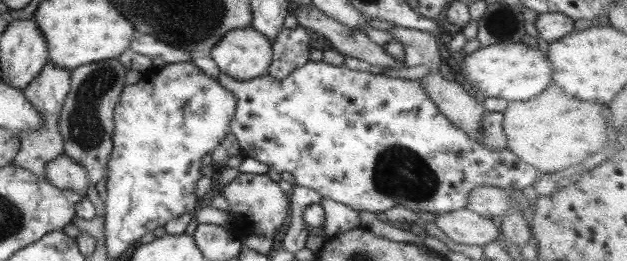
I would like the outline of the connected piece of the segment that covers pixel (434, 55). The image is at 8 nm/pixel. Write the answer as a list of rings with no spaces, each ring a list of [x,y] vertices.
[[[400,26],[391,27],[386,32],[390,32],[392,39],[402,44],[405,67],[426,65],[430,69],[429,73],[438,73],[438,65],[445,54],[438,51],[438,42],[432,34]]]

